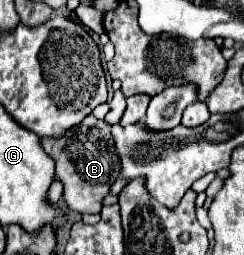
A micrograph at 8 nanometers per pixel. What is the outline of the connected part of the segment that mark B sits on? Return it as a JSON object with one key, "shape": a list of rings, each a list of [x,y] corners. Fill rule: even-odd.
{"shape":[[[89,115],[69,135],[61,139],[45,137],[41,139],[41,145],[57,163],[55,179],[63,181],[65,185],[63,197],[69,209],[79,213],[99,213],[103,207],[103,199],[109,195],[111,185],[119,179],[121,173],[121,157],[115,149],[109,125]]]}

